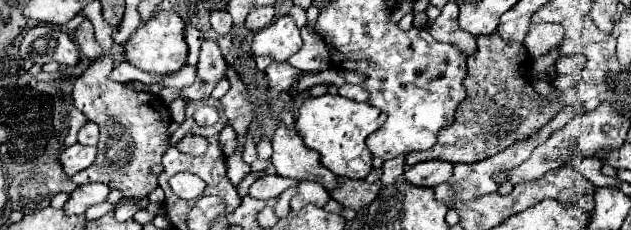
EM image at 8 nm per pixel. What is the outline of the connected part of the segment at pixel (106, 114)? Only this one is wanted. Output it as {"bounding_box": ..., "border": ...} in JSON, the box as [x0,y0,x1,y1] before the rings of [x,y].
{"bounding_box":[71,54,169,198],"border":[[[103,54],[91,60],[85,72],[75,80],[73,104],[87,116],[87,120],[99,126],[99,152],[91,170],[81,170],[81,174],[78,172],[71,180],[77,184],[103,182],[109,188],[121,190],[123,196],[145,198],[151,190],[157,188],[157,176],[151,174],[151,166],[161,162],[161,156],[169,146],[169,108],[159,96],[151,92],[137,92],[127,84],[111,80],[111,70],[113,58]]]}

